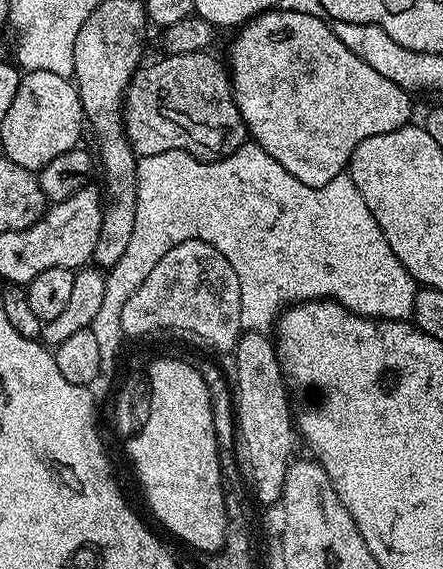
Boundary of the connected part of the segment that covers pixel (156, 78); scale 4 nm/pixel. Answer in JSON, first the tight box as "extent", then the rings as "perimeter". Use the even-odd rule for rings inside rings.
{"extent":[123,50,247,158],"perimeter":[[[203,50],[187,52],[186,54],[165,54],[161,56],[158,62],[153,62],[150,66],[148,66],[148,64],[142,65],[137,73],[134,74],[132,80],[129,81],[129,86],[125,89],[125,96],[123,99],[125,136],[133,146],[133,151],[140,157],[146,158],[147,156],[155,156],[159,152],[171,152],[172,150],[185,150],[188,154],[196,154],[198,156],[204,155],[206,153],[204,150],[210,150],[210,152],[213,153],[210,155],[224,156],[235,153],[240,146],[245,145],[247,141],[245,121],[233,99],[233,88],[226,63],[222,61],[222,59],[220,62],[219,59],[212,58],[211,55],[212,53]]]}

